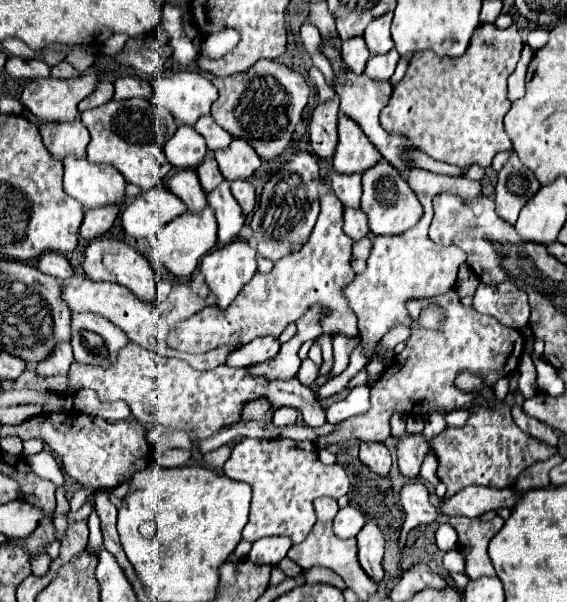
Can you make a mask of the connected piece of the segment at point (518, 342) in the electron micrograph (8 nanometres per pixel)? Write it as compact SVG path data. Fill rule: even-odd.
M456 290L436 296L432 300L410 300L408 310L410 318L418 320L422 310L428 306L442 308L444 322L438 330L428 328L412 328L406 348L394 356L392 364L384 370L384 374L370 388L370 410L366 414L352 416L336 426L328 436L318 438L318 448L328 448L330 444L340 444L350 438L362 442L384 442L390 436L390 416L394 412L402 412L406 416L420 414L426 416L434 410L458 410L466 408L476 394L464 394L454 386L454 378L462 370L470 370L476 376L482 376L488 386L494 386L498 378L508 376L516 370L518 358L522 354L524 338L518 330L502 326L496 318L478 314L474 308L466 308L460 304Z

